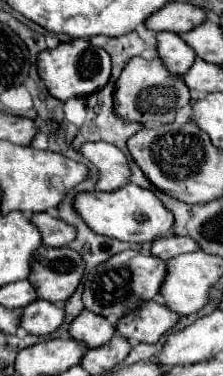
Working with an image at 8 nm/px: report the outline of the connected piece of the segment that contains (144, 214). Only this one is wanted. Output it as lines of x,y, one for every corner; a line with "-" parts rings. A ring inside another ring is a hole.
125,184
113,192
81,192
73,198
73,208
95,234
123,242
153,242
157,234
169,232
173,226
173,216
161,206
161,200
157,200
153,192
135,184

